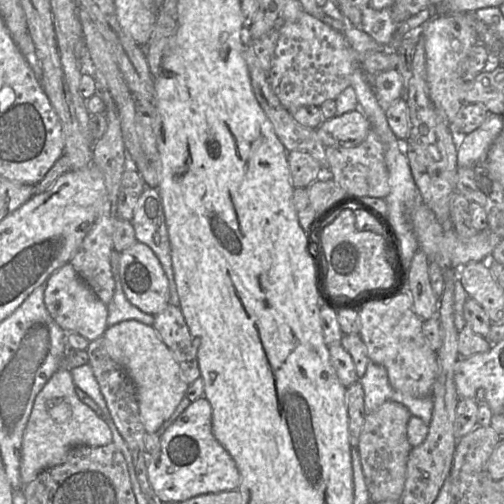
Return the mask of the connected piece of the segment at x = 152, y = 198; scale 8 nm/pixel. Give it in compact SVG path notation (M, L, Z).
M145 187L134 209L131 223L136 241L152 249L168 278L169 304L180 306L174 278L170 238L158 188Z

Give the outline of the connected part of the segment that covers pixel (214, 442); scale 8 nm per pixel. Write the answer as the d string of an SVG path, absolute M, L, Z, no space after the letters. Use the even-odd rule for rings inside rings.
M204 396L193 401L160 437L160 449L150 456L148 476L162 503L181 503L202 494L238 490L239 470L213 434L212 407Z

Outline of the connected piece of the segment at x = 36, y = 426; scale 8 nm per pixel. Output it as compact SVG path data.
M64 363L35 398L21 447L20 477L23 486L42 471L64 463L69 452L77 446L98 447L113 442L106 422L78 398L71 369Z

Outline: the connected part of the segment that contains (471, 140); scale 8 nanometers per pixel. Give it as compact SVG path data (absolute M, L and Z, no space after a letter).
M489 113L486 120L474 131L458 140L458 167L485 162L493 142L503 133L503 115Z

